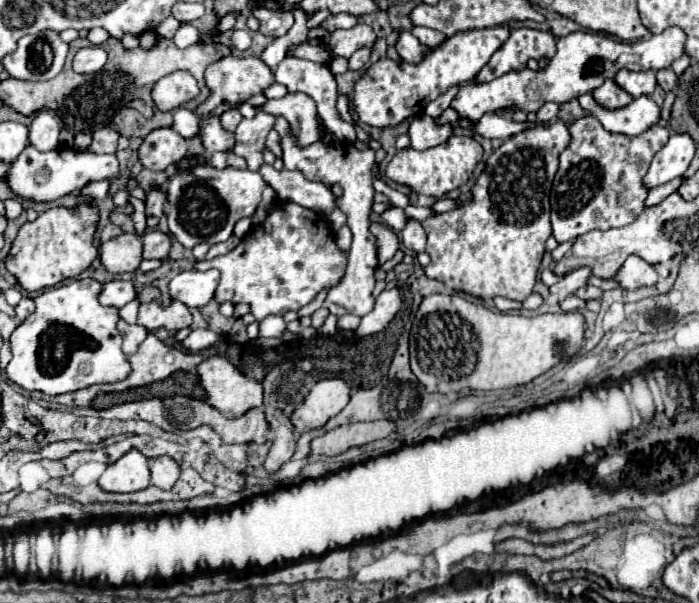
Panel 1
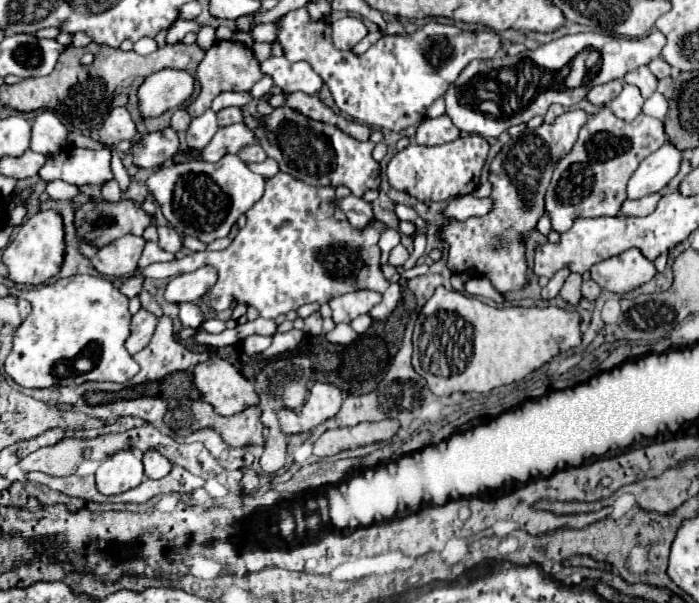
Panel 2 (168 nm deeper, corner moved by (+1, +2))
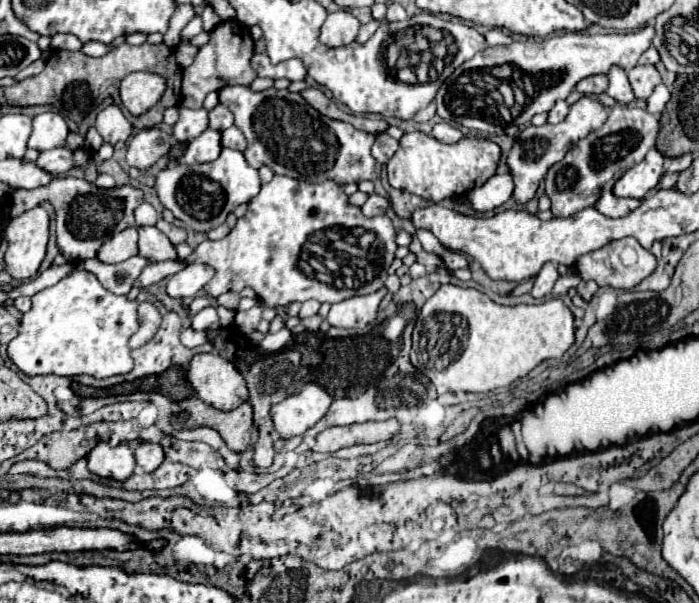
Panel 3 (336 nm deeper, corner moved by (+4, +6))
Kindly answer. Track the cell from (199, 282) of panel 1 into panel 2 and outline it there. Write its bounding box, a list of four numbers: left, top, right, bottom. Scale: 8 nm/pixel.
[164,266,218,304]

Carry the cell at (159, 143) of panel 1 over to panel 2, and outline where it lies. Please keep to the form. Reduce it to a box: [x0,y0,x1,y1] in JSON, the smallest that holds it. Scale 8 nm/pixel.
[132,128,178,168]

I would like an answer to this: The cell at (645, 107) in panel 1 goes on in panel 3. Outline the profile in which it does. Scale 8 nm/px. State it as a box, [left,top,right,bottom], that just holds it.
[607,66,635,104]

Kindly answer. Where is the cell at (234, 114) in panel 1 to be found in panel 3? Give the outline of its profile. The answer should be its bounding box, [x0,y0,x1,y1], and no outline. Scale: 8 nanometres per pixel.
[209,104,233,132]

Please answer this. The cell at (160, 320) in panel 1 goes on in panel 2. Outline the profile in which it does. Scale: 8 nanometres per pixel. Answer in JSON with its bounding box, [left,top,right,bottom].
[178,302,204,328]

